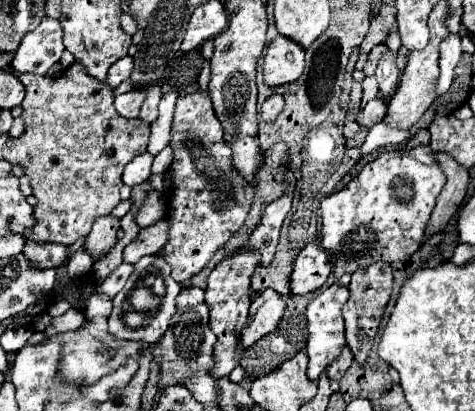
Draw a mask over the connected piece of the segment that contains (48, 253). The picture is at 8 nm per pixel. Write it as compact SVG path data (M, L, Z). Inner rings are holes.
M26 240L22 252L28 256L30 262L38 264L40 268L52 268L52 266L56 268L56 266L64 264L68 248L62 246L62 244L44 244L44 246L40 246L40 244L34 244L34 242Z

